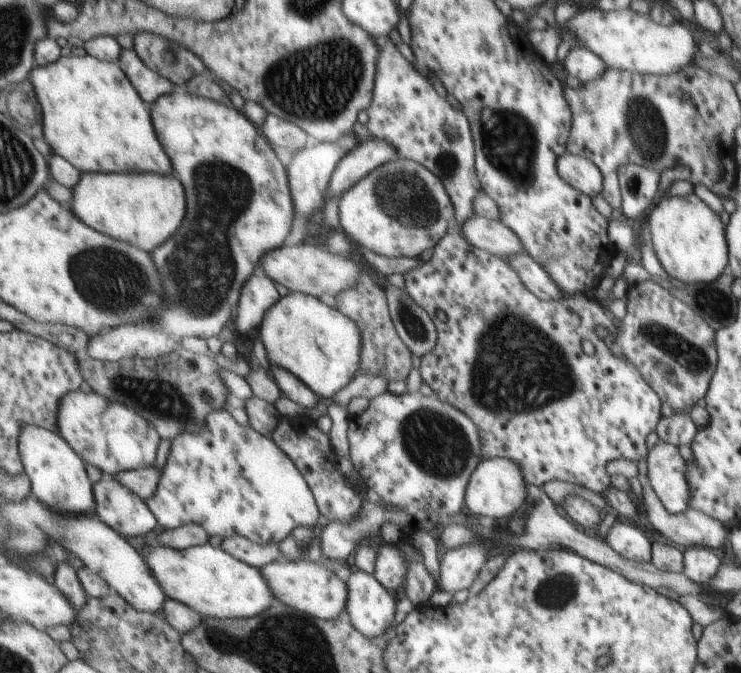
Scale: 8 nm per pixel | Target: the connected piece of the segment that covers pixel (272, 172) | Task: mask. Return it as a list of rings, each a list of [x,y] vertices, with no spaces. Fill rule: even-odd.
[[[179,86],[171,94],[159,96],[159,100],[153,102],[153,128],[157,128],[157,136],[161,136],[161,144],[165,144],[165,153],[169,152],[169,160],[173,160],[173,174],[177,178],[181,178],[181,188],[184,188],[185,194],[189,194],[189,200],[185,200],[185,204],[189,204],[189,214],[184,216],[181,232],[177,232],[177,236],[173,236],[173,240],[165,240],[165,244],[161,248],[157,248],[159,252],[149,254],[149,258],[153,260],[153,266],[159,274],[159,280],[161,280],[163,300],[161,300],[161,306],[159,306],[161,310],[155,312],[155,316],[149,320],[148,326],[181,338],[191,336],[208,339],[211,336],[217,336],[219,330],[223,328],[223,324],[231,318],[231,310],[237,306],[240,289],[244,287],[245,280],[248,280],[251,276],[253,266],[259,264],[259,256],[283,245],[283,240],[285,240],[289,226],[291,226],[291,198],[289,198],[287,176],[285,176],[283,166],[279,164],[279,160],[271,152],[271,148],[265,144],[265,140],[259,136],[259,132],[251,126],[248,118],[239,114],[237,110],[229,108],[228,105],[221,104],[221,102],[187,94]]]

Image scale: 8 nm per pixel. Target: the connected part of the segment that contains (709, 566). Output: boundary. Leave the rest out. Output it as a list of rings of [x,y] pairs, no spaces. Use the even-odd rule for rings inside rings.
[[[688,547],[682,553],[681,573],[689,578],[689,582],[695,582],[703,586],[715,576],[719,568],[719,558],[706,547]]]

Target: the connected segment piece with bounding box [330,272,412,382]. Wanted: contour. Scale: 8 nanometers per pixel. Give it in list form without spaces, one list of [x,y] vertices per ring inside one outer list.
[[[363,272],[357,278],[353,288],[337,292],[330,303],[357,325],[361,339],[360,371],[362,374],[381,376],[387,382],[395,380],[404,382],[412,369],[411,354],[397,336],[389,312],[387,312],[385,296],[381,288],[371,280],[371,276]]]

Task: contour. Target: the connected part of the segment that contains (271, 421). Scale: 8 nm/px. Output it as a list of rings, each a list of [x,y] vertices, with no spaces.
[[[254,395],[244,400],[244,403],[248,426],[257,434],[272,439],[271,434],[277,426],[279,417],[274,406]]]

